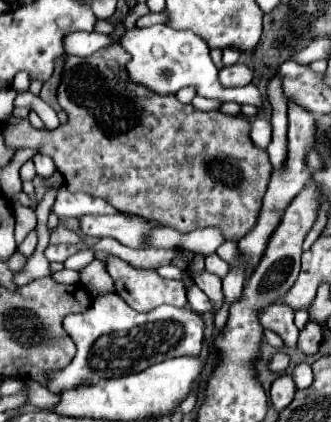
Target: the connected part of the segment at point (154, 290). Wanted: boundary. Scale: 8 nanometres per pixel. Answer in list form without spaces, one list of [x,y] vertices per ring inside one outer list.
[[[115,256],[107,260],[107,265],[117,292],[139,312],[149,312],[161,304],[175,308],[187,304],[187,290],[181,280],[165,280],[155,270],[133,268]]]

